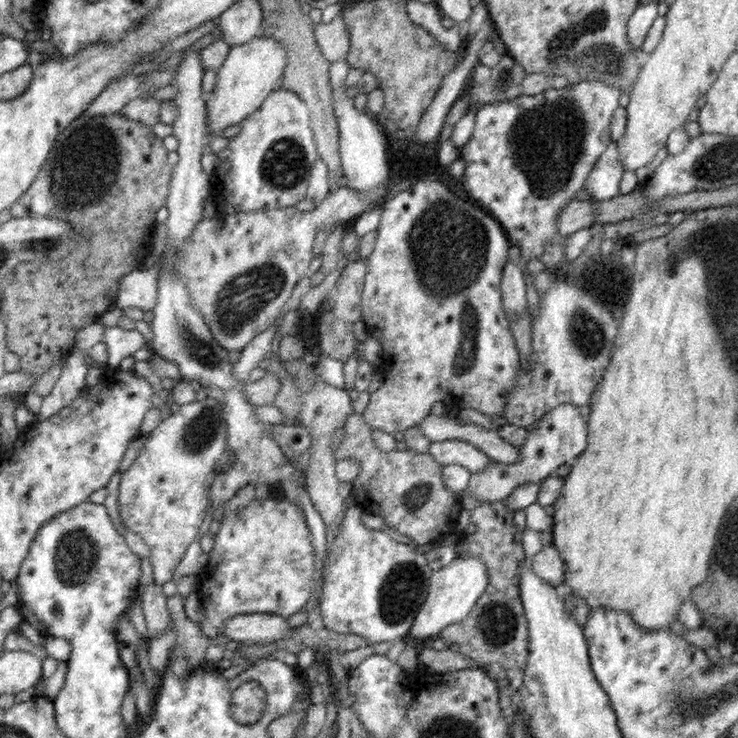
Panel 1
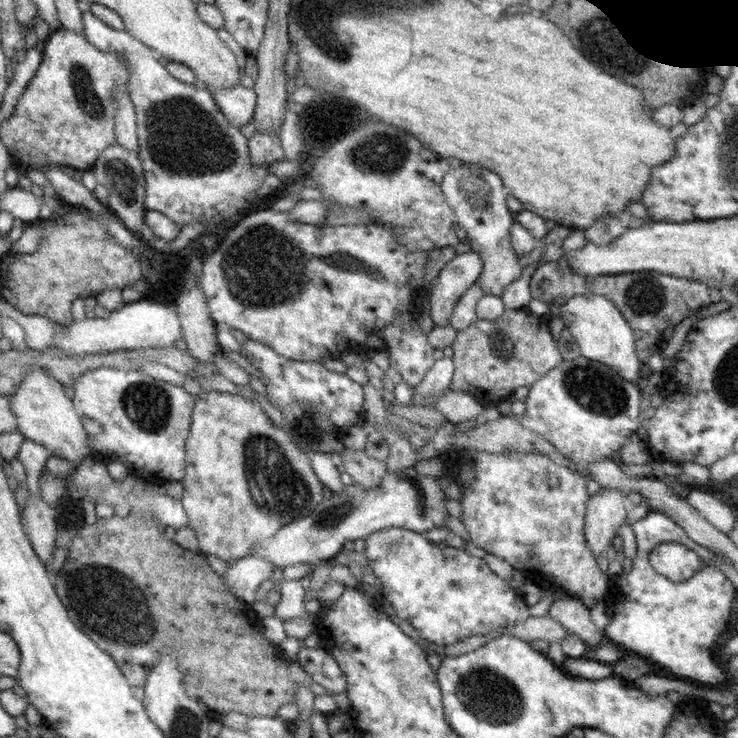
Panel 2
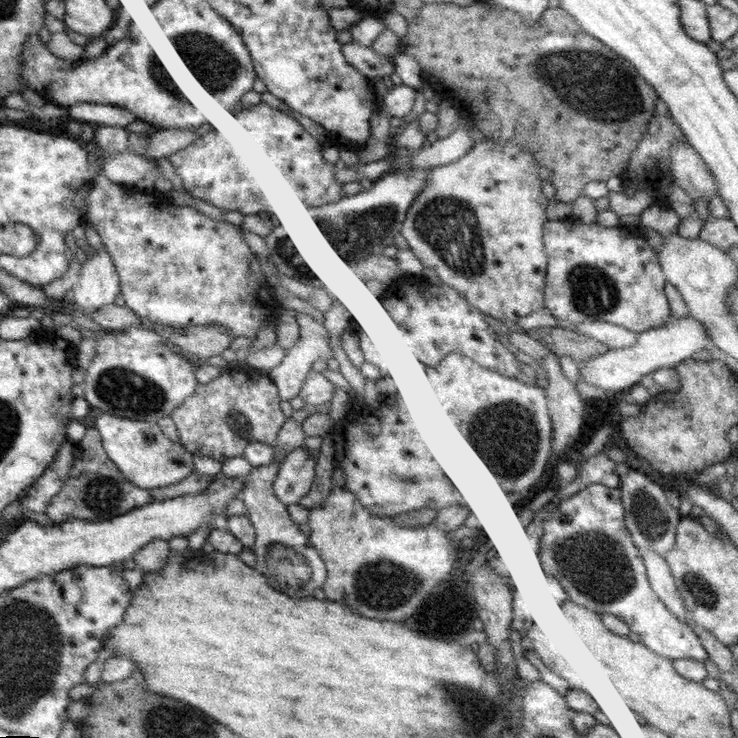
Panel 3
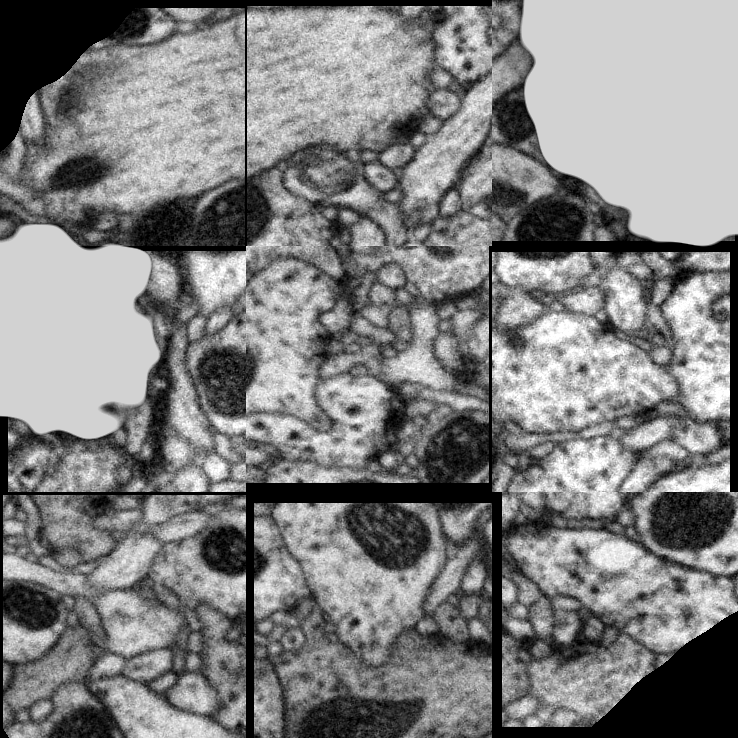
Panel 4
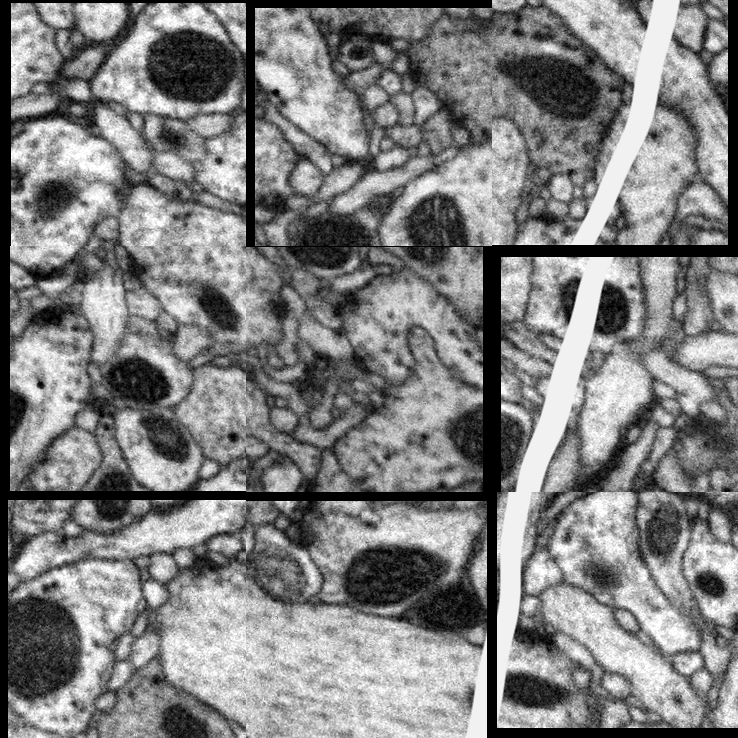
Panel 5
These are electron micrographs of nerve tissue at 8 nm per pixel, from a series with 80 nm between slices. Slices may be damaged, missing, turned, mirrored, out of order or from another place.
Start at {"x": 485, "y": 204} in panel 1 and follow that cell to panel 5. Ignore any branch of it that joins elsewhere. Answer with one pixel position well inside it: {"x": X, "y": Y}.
{"x": 594, "y": 543}

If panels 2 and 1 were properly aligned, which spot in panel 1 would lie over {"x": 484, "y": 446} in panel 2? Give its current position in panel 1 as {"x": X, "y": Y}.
{"x": 320, "y": 498}

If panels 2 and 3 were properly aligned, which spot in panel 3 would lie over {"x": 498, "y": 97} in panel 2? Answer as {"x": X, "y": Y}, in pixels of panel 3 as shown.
{"x": 280, "y": 663}

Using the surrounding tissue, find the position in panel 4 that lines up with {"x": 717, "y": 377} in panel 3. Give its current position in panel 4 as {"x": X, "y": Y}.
{"x": 77, "y": 548}

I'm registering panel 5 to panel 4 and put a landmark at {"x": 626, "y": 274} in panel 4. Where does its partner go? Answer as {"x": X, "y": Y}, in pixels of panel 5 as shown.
{"x": 90, "y": 306}

